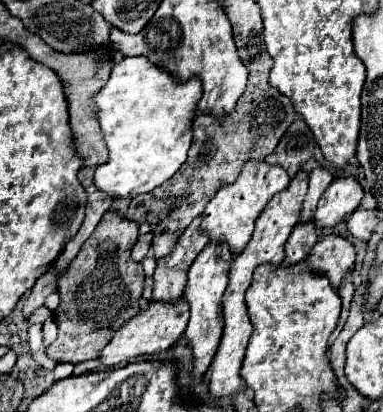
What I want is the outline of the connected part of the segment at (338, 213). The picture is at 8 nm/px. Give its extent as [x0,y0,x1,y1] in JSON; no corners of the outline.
[314,178,364,228]

